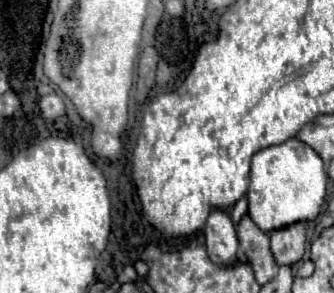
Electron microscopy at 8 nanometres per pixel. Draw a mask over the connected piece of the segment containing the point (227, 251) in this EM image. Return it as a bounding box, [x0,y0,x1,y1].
[202,208,238,266]

